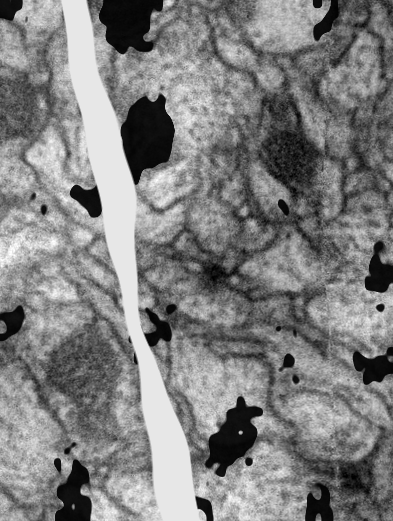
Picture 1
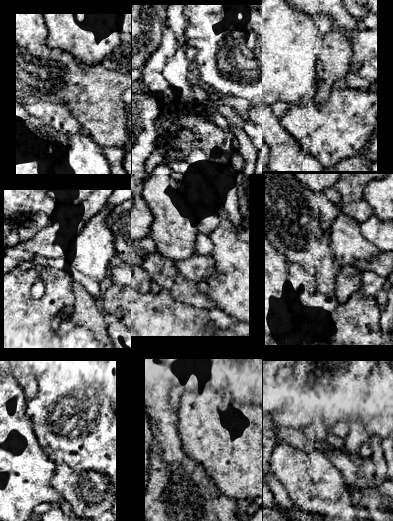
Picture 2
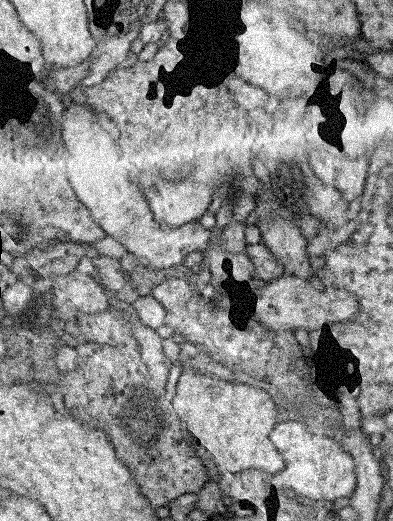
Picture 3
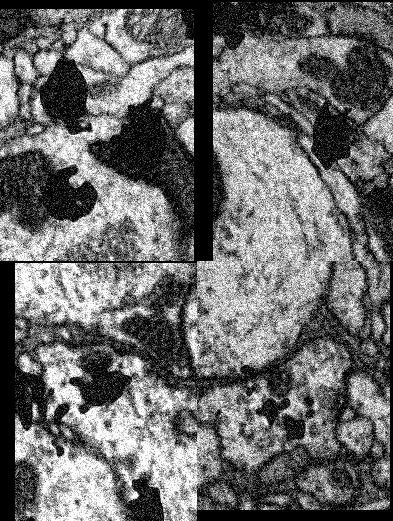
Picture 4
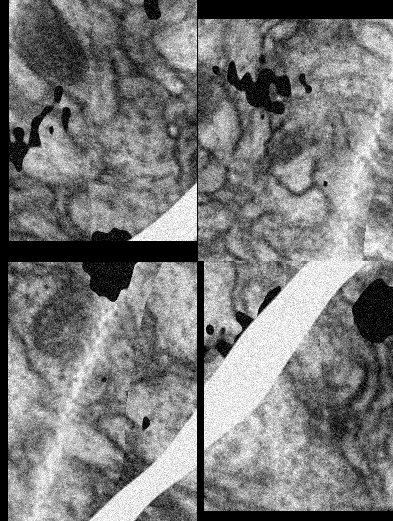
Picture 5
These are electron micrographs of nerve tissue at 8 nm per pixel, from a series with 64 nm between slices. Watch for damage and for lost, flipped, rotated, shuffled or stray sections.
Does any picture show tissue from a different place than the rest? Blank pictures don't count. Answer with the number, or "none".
4

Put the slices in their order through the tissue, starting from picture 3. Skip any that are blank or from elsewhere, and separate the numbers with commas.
3, 1, 5, 2

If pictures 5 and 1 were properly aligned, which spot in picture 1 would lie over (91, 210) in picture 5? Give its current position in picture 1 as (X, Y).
(329, 311)

